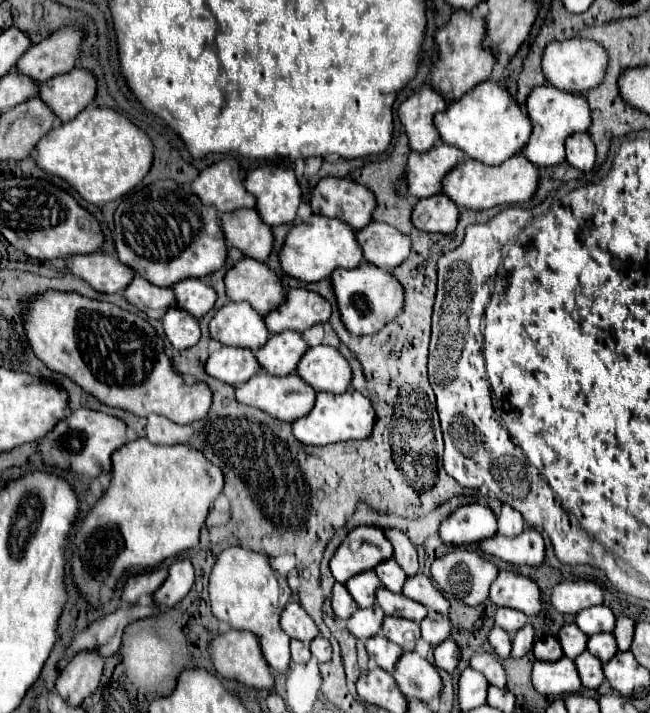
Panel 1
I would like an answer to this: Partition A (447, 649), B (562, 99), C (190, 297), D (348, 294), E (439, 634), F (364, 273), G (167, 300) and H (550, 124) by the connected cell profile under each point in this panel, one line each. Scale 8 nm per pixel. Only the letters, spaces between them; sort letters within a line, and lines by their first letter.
A
B H
C
D F
E
G

